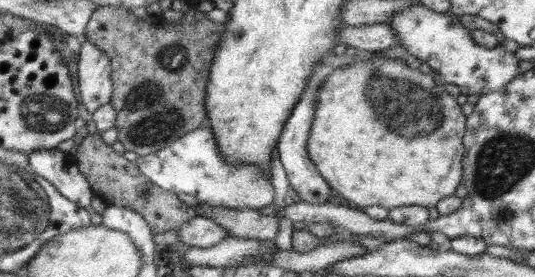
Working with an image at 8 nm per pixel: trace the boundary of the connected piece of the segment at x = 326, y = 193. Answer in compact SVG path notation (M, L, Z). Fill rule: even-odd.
M318 72L309 76L306 89L304 89L302 97L298 99L298 103L294 106L287 122L284 123L282 137L278 141L280 161L282 162L288 185L291 185L298 199L305 203L327 203L332 199L333 189L319 175L314 163L311 163L306 150L306 139L310 134L311 122L314 119L315 98L318 93L318 87L323 84L322 78L323 76Z

